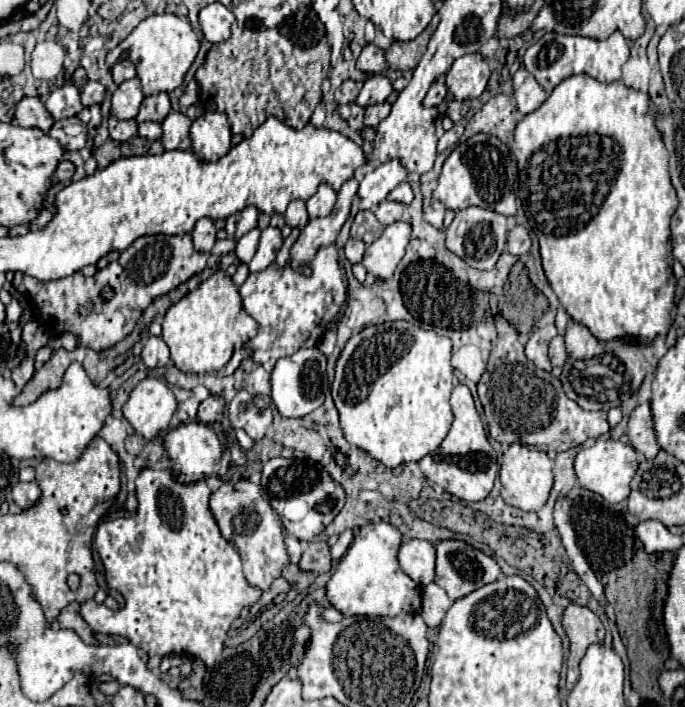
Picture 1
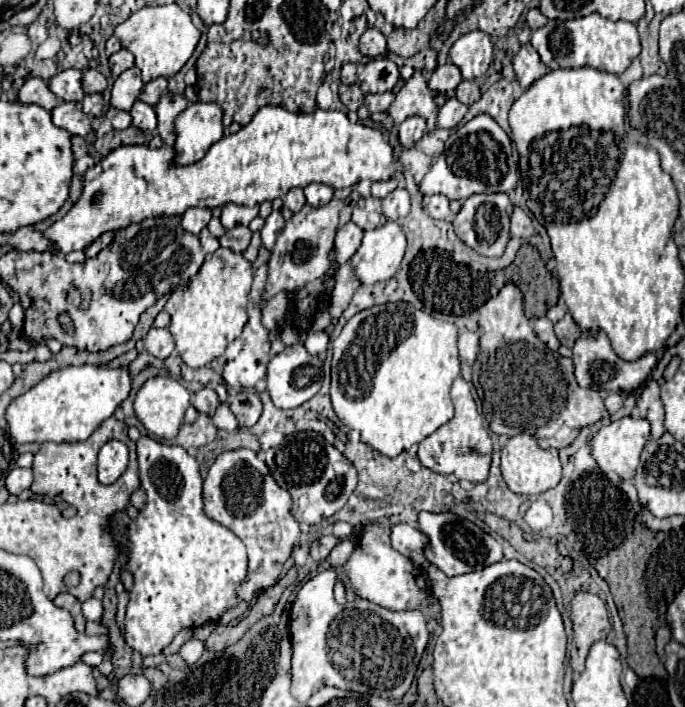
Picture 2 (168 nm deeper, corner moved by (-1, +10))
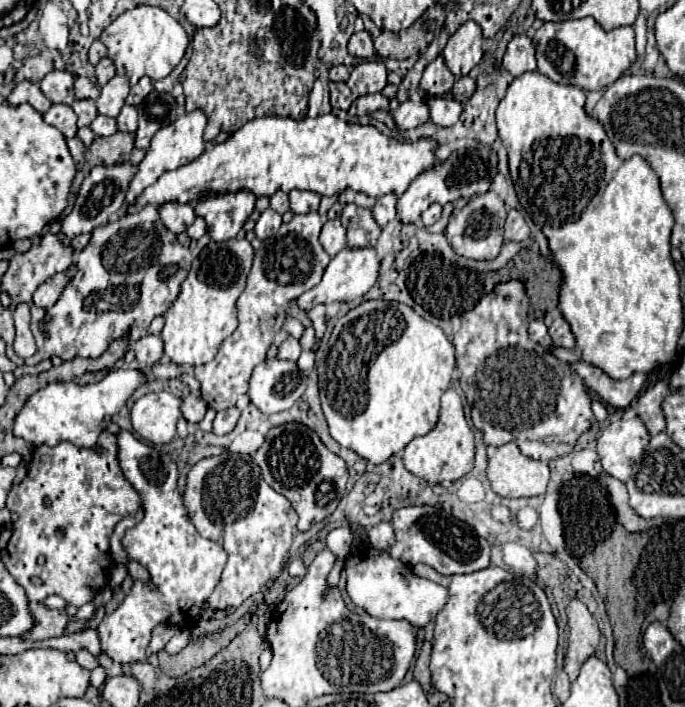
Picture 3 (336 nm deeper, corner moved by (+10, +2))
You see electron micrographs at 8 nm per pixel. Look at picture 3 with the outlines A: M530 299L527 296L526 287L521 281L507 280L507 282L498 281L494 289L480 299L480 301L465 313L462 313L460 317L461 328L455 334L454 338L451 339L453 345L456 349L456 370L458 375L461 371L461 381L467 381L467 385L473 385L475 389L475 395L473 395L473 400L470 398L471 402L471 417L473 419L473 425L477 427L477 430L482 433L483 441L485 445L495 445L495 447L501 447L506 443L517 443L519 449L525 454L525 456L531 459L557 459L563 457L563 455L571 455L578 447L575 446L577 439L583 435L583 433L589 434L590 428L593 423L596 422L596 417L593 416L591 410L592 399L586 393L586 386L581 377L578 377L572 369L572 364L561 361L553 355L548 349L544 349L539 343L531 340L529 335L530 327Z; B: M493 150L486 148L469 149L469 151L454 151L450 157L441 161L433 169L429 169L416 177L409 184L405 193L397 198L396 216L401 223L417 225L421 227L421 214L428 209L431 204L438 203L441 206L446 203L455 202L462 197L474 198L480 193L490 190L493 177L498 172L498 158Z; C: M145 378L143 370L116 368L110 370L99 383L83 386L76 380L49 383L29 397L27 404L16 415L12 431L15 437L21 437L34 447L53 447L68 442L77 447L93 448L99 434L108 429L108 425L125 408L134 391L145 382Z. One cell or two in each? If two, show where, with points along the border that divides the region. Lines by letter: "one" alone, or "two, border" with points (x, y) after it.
A: one
B: one
C: one

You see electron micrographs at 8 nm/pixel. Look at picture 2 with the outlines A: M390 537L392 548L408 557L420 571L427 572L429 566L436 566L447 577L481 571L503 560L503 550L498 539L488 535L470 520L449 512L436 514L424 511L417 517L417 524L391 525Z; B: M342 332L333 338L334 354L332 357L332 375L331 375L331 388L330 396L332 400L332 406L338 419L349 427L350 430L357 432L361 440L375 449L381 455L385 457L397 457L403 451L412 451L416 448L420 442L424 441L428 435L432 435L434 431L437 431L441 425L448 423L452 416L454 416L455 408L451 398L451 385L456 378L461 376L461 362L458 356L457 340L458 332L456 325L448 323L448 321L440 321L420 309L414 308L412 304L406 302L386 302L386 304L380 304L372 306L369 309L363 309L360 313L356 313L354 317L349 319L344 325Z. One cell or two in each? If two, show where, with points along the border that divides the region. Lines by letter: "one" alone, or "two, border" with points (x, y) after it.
A: two, border (417, 524), (416, 527), (427, 537), (428, 546), (424, 550), (424, 555), (431, 565)
B: one

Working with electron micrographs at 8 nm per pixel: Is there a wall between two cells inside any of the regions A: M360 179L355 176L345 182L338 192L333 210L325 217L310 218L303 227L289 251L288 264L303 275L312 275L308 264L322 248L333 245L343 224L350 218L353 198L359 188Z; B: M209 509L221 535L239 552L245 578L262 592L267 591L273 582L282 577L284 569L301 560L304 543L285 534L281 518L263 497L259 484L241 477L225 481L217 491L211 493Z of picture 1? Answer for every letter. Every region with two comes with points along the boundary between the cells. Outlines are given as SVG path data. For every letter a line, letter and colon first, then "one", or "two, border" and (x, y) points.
A: one
B: two, border (285, 534), (283, 539), (287, 549), (288, 561), (291, 564)

